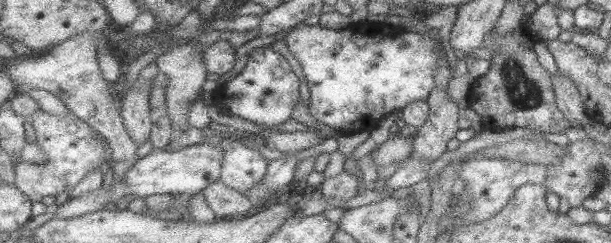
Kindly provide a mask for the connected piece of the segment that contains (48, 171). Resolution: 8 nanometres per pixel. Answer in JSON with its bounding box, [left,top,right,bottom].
[16,110,108,202]

